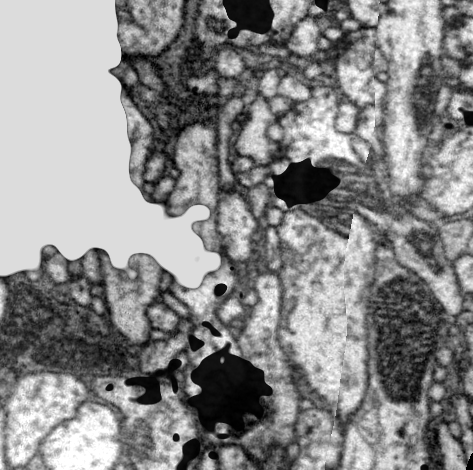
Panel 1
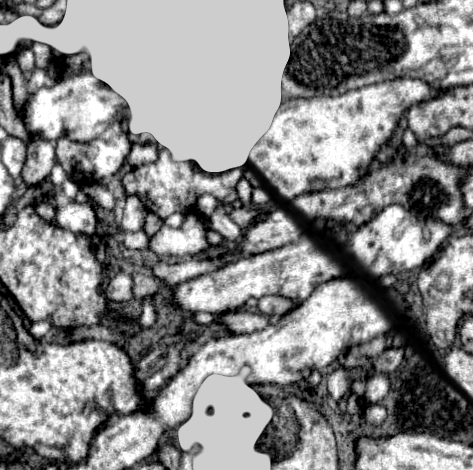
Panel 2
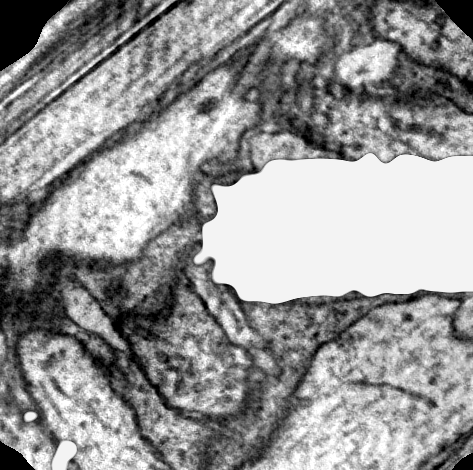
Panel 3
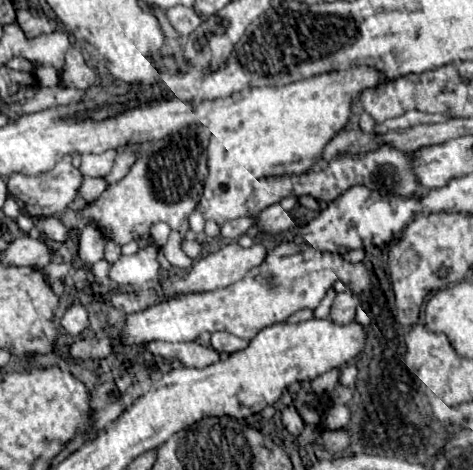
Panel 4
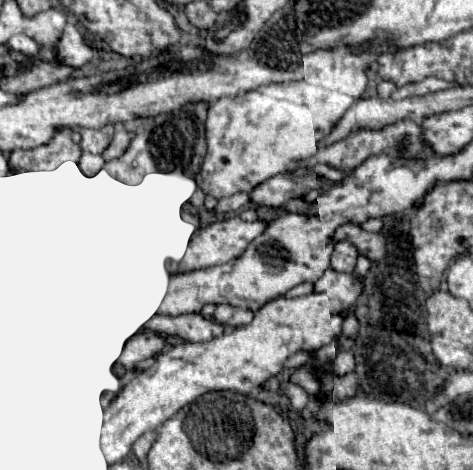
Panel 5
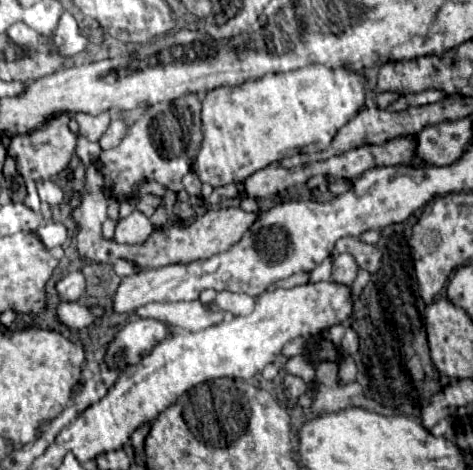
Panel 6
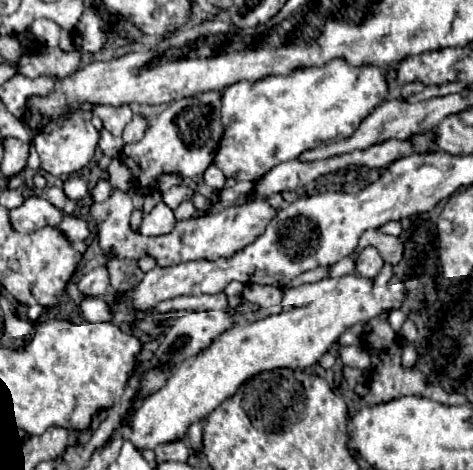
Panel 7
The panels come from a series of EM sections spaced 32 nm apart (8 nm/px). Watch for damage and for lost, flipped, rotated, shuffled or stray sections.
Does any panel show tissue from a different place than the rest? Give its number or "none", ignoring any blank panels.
3

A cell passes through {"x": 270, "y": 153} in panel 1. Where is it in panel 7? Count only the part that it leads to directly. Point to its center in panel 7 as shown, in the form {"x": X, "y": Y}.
{"x": 162, "y": 220}

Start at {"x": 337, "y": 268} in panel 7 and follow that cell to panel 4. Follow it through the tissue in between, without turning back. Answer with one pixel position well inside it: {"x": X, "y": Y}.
{"x": 323, "y": 311}

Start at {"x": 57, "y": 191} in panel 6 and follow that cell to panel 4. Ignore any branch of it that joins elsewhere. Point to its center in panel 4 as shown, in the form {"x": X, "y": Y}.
{"x": 51, "y": 227}

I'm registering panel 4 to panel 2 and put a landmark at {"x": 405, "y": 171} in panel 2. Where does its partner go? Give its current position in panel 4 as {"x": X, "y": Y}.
{"x": 365, "y": 154}

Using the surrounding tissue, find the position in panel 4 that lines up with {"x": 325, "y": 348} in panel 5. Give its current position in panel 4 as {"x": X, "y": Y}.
{"x": 320, "y": 376}

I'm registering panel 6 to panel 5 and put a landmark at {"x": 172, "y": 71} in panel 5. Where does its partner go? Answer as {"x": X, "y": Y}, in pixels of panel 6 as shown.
{"x": 171, "y": 59}

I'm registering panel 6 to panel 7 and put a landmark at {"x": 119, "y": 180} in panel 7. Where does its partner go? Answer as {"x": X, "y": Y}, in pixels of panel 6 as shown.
{"x": 94, "y": 185}

